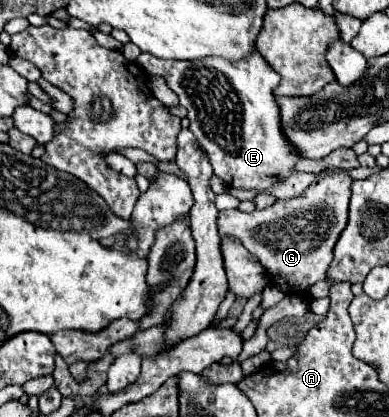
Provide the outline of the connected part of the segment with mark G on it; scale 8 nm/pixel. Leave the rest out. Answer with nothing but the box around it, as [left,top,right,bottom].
[219,171,353,293]

